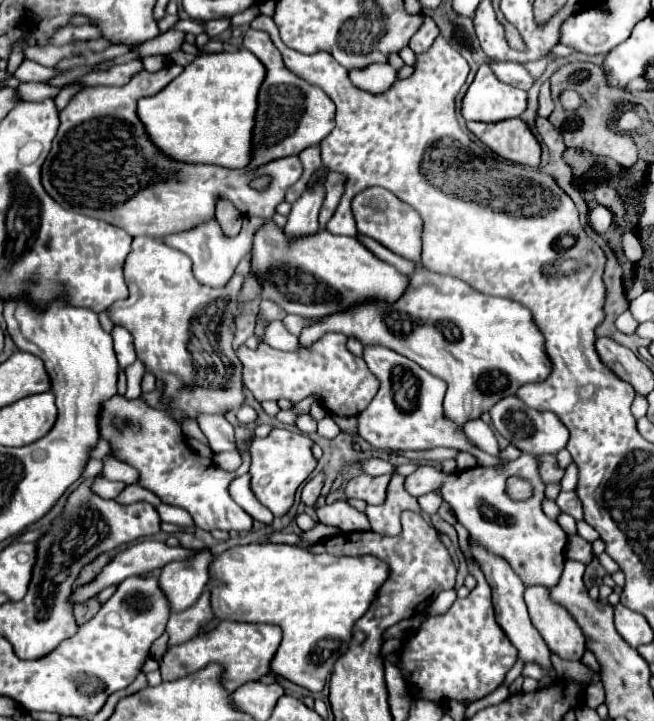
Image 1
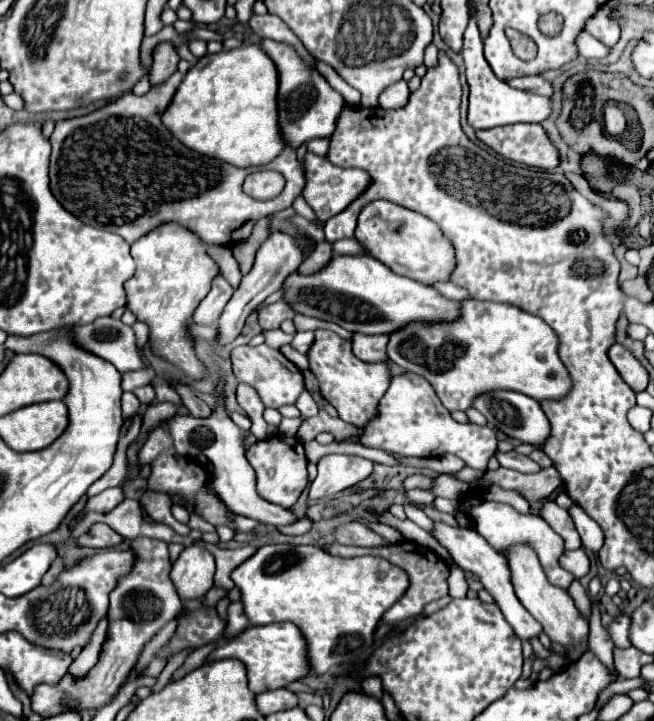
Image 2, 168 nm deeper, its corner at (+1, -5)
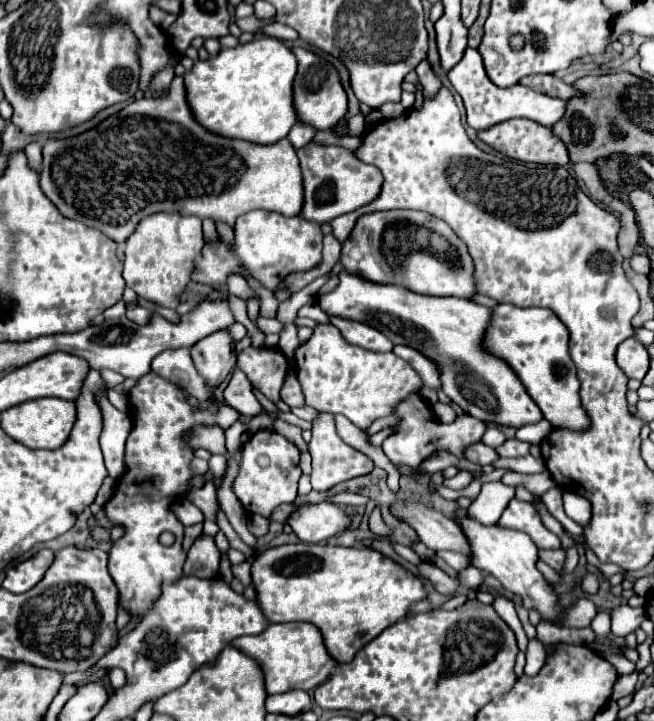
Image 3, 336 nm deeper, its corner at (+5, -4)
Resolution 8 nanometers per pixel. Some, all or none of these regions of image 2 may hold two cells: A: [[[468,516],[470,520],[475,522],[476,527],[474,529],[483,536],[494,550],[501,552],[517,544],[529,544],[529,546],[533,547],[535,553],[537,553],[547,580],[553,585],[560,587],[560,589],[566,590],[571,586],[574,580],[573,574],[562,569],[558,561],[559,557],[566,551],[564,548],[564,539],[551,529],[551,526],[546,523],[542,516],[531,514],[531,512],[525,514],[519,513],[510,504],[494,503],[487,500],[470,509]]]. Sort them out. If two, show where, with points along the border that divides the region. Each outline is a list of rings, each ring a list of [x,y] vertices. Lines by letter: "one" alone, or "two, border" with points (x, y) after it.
A: one

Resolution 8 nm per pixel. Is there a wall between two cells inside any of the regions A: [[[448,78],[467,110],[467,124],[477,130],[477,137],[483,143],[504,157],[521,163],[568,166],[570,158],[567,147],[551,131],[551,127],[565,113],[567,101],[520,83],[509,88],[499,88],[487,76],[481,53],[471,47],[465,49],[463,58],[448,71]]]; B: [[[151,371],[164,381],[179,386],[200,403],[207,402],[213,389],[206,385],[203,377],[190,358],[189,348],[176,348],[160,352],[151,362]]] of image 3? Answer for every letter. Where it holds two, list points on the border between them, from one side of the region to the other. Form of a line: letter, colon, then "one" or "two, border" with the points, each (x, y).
A: two, border (550, 128), (536, 121), (517, 117), (505, 119), (477, 131)
B: one

